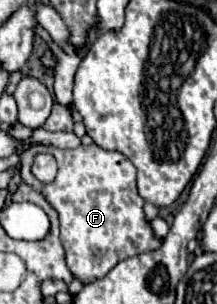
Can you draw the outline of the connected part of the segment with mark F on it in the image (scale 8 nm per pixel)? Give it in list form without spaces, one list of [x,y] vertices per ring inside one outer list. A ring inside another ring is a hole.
[[[32,144],[20,154],[20,176],[24,184],[40,192],[58,212],[66,266],[82,284],[104,278],[124,258],[162,246],[162,238],[154,234],[148,218],[144,216],[144,200],[136,190],[136,168],[116,150],[104,150],[96,144],[78,146],[74,150]],[[36,152],[50,152],[58,160],[58,176],[54,182],[40,184],[32,176],[30,164]]]

